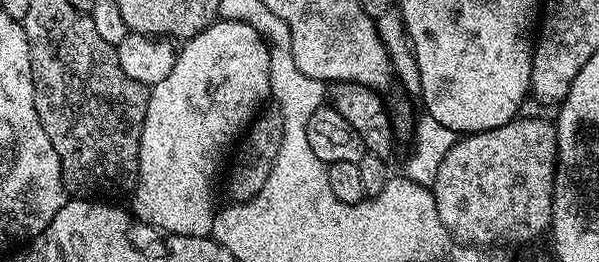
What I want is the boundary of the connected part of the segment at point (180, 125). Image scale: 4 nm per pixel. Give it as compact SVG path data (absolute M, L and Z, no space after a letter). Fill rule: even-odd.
M220 19L209 23L194 38L187 40L177 50L170 74L162 77L162 81L151 84L148 93L138 149L136 181L130 191L131 210L137 220L148 223L166 235L211 236L218 214L216 199L212 196L212 190L216 187L216 174L219 171L221 174L222 164L230 148L269 102L271 93L270 53L267 43L256 28L242 21Z

